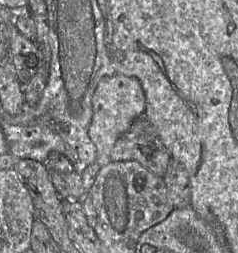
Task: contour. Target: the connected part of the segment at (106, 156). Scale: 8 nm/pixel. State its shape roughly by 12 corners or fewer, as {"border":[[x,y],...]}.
{"border":[[102,77],[88,129],[100,167],[145,111],[136,77]]}

